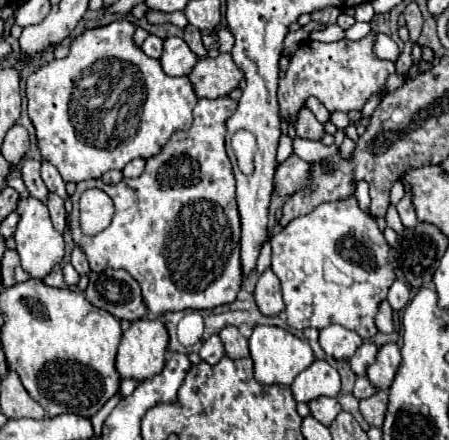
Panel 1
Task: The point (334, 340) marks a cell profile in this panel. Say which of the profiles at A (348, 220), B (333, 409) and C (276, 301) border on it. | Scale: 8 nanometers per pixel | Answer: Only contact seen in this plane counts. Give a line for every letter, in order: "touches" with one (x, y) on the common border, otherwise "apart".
A: touches (345, 327)
B: apart
C: apart

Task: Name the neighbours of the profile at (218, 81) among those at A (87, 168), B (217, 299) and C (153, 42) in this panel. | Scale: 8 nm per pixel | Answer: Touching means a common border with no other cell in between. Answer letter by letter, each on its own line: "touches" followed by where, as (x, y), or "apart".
A: touches (192, 87)
B: touches (212, 99)
C: apart

